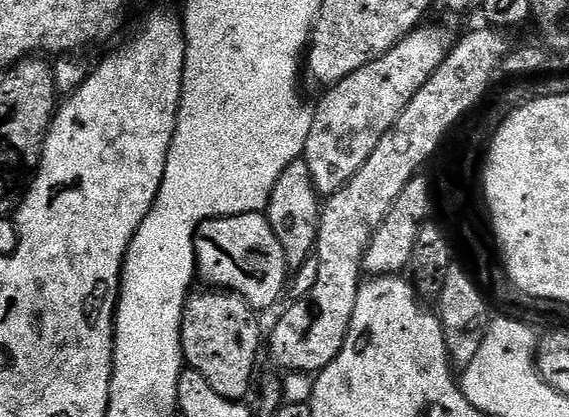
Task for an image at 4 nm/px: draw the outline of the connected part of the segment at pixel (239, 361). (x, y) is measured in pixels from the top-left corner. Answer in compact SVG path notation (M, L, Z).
M205 288L202 294L196 294L186 301L181 321L181 352L184 361L192 369L199 371L207 380L207 384L211 384L211 388L219 392L219 396L234 400L244 399L244 394L253 382L253 369L257 366L257 353L261 350L261 326L257 323L258 315L244 298L230 291Z

